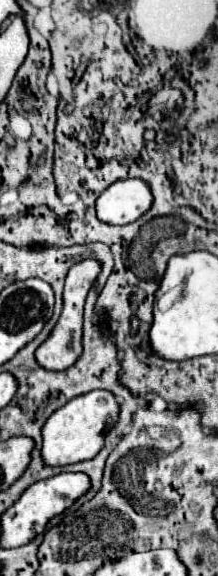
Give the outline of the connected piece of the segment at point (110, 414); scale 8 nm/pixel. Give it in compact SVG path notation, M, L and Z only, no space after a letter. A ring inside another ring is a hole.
M91 391L87 395L73 397L69 403L57 409L41 427L43 463L49 467L57 467L93 459L101 451L103 437L115 425L117 415L119 415L119 403L109 391Z

